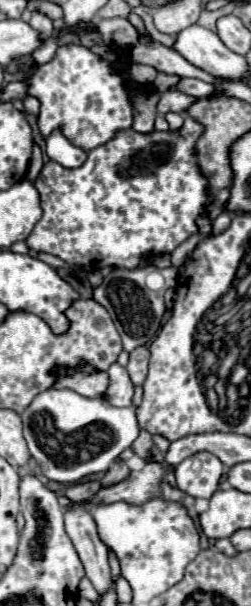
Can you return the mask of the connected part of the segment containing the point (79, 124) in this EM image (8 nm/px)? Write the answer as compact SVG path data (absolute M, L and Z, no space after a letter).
M63 45L57 49L53 61L37 65L37 73L29 79L29 95L41 101L39 129L47 137L53 129L63 129L75 145L85 151L113 139L117 129L129 129L133 123L133 109L129 103L129 89L149 91L149 87L129 85L125 67L113 69L111 63L97 57L83 45Z

